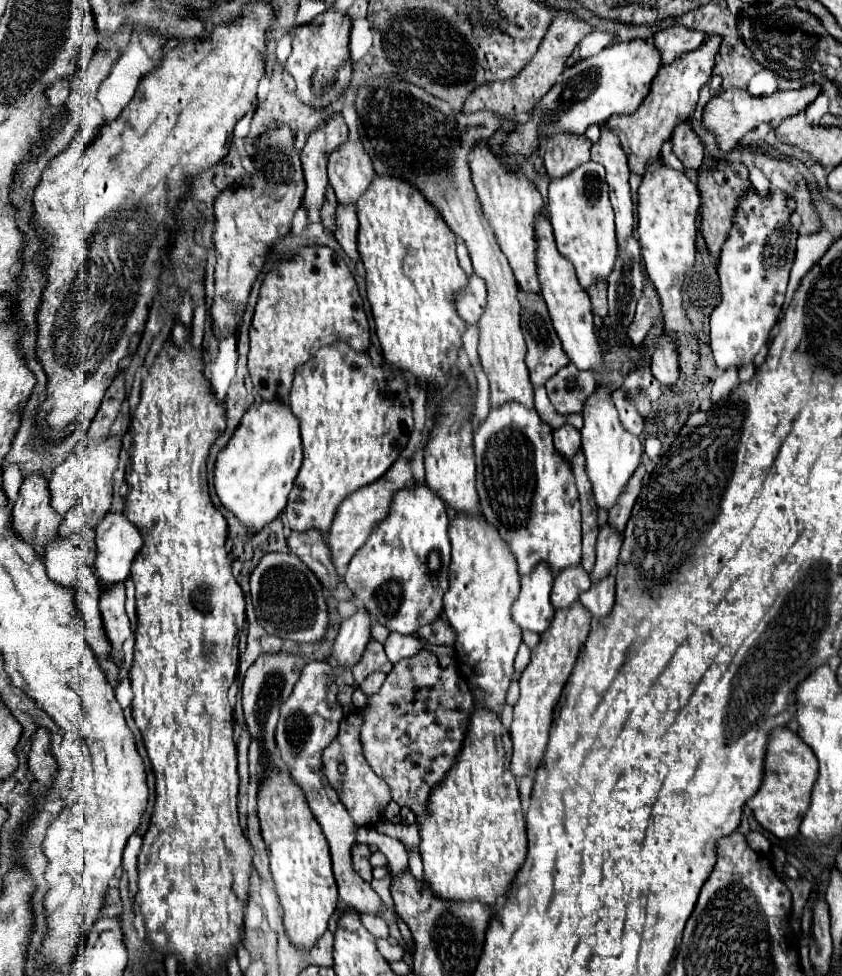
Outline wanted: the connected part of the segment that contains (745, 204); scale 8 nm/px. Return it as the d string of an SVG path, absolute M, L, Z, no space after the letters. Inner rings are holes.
M753 189L751 193L741 199L739 211L735 215L735 225L725 241L721 263L719 263L719 279L721 279L721 305L711 313L711 349L719 369L741 369L753 363L755 355L767 343L771 327L777 323L777 311L783 305L785 287L789 281L789 269L795 257L795 241L799 229L799 215L787 209L787 195L785 193L771 193L767 199L761 199Z

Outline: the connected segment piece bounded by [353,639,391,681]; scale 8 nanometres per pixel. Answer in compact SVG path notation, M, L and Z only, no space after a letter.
M371 639L369 647L365 649L365 655L361 657L361 663L357 663L357 669L353 671L353 677L355 681L363 681L371 671L377 671L379 667L391 667L391 663L383 651L383 645Z

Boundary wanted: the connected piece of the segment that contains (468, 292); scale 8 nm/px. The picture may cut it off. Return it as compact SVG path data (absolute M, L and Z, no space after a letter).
M471 275L469 283L461 291L461 295L457 295L459 317L467 325L477 325L479 319L481 319L481 315L485 313L485 305L487 305L485 281L481 281L477 275Z

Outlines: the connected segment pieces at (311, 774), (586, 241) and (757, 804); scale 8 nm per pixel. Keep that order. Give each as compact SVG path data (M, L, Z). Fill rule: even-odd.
M313 661L303 667L301 677L293 687L291 697L281 705L281 715L277 723L277 735L275 735L277 749L279 749L285 769L289 769L289 775L301 787L317 823L321 825L327 837L341 903L347 907L353 907L357 913L371 913L371 915L361 915L361 923L373 937L387 937L389 935L387 923L379 917L383 909L383 901L371 889L371 885L367 885L353 871L353 865L351 865L355 825L349 819L349 813L345 811L343 803L337 799L337 793L329 787L329 783L325 783L325 777L321 775L321 751L337 737L341 719L343 719L343 713L341 713L341 705L337 703L337 687L333 687L333 683L325 679L325 661Z
M583 163L577 171L549 183L549 221L553 225L557 251L575 267L579 285L587 291L599 281L607 281L617 259L613 207L605 181L605 169L595 163Z
M777 727L771 733L767 745L767 761L765 761L765 777L763 787L747 801L753 809L755 819L763 829L773 833L777 839L793 839L799 835L801 819L805 817L811 805L811 791L817 781L817 757L813 751L801 741L801 737L787 727Z

